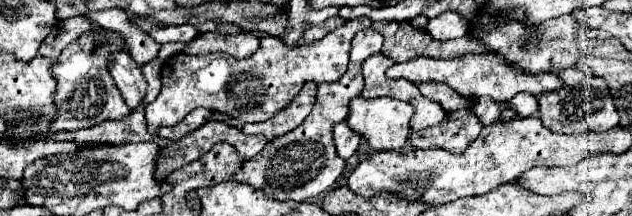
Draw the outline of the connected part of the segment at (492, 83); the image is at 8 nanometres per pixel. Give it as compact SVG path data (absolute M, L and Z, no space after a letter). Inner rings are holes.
M464 55L456 59L428 59L428 57L416 57L406 63L396 63L386 71L388 79L406 79L414 85L418 83L444 83L450 85L460 97L476 99L476 97L492 97L496 101L508 101L520 91L526 91L530 95L556 91L562 87L562 81L556 73L538 73L530 75L516 67L510 67L510 63L504 59L504 55Z

